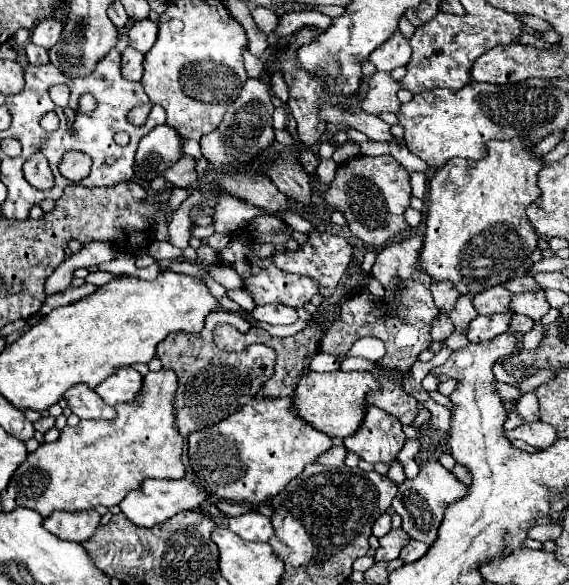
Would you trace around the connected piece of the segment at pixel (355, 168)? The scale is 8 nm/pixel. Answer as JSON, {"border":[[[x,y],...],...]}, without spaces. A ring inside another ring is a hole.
{"border":[[[358,155],[340,163],[336,179],[332,181],[324,197],[334,209],[344,213],[352,235],[368,245],[384,245],[410,229],[404,219],[404,211],[410,205],[412,197],[410,175],[392,155]]]}

